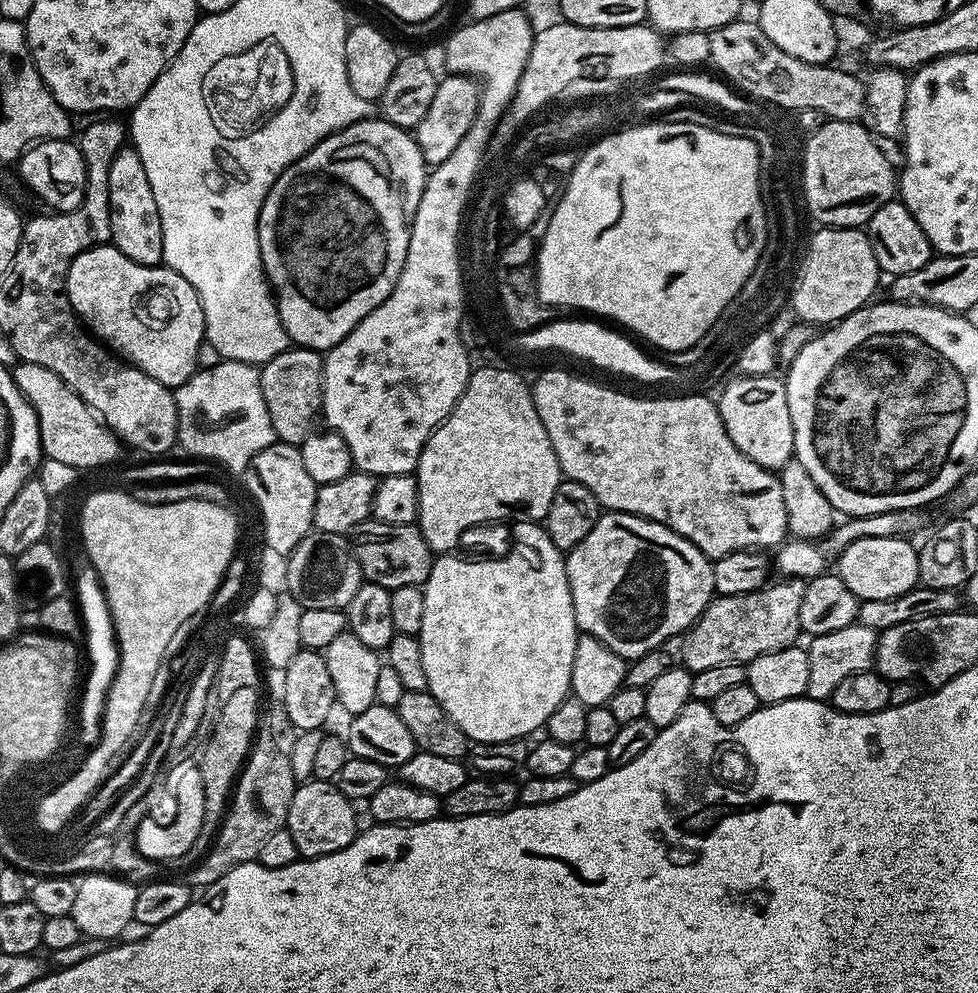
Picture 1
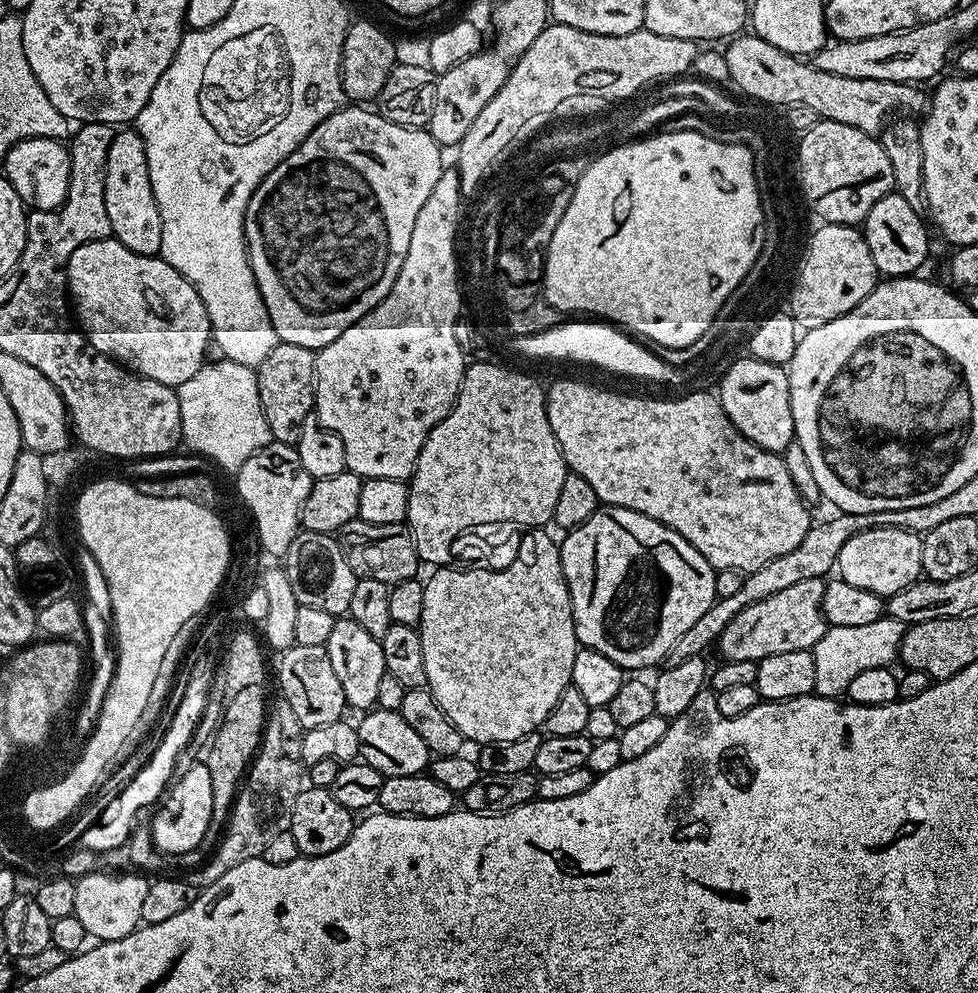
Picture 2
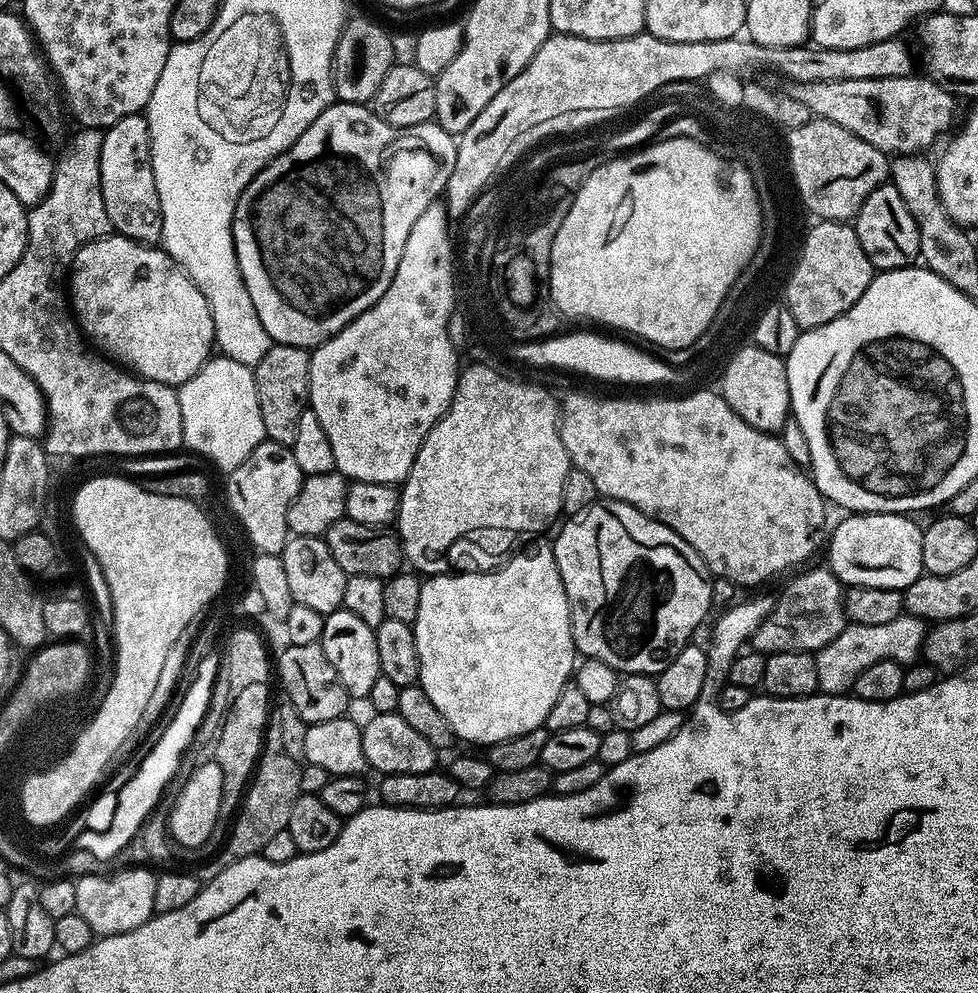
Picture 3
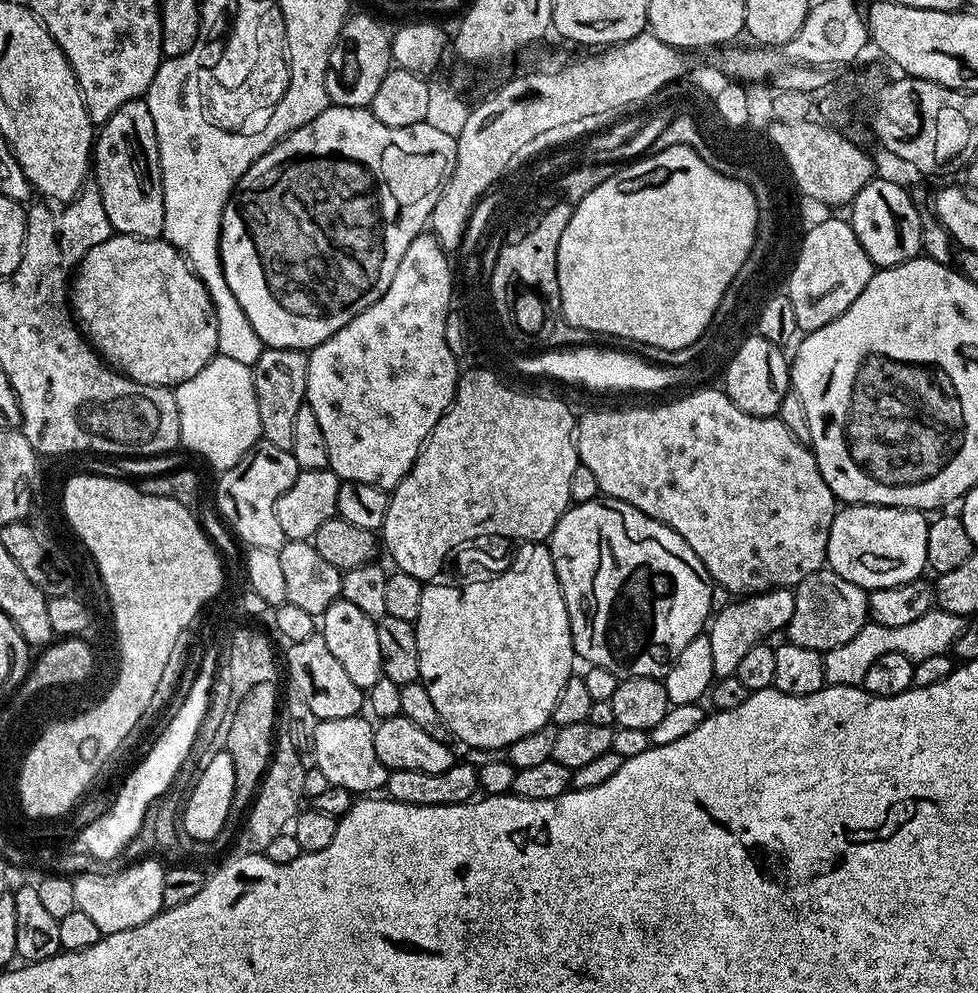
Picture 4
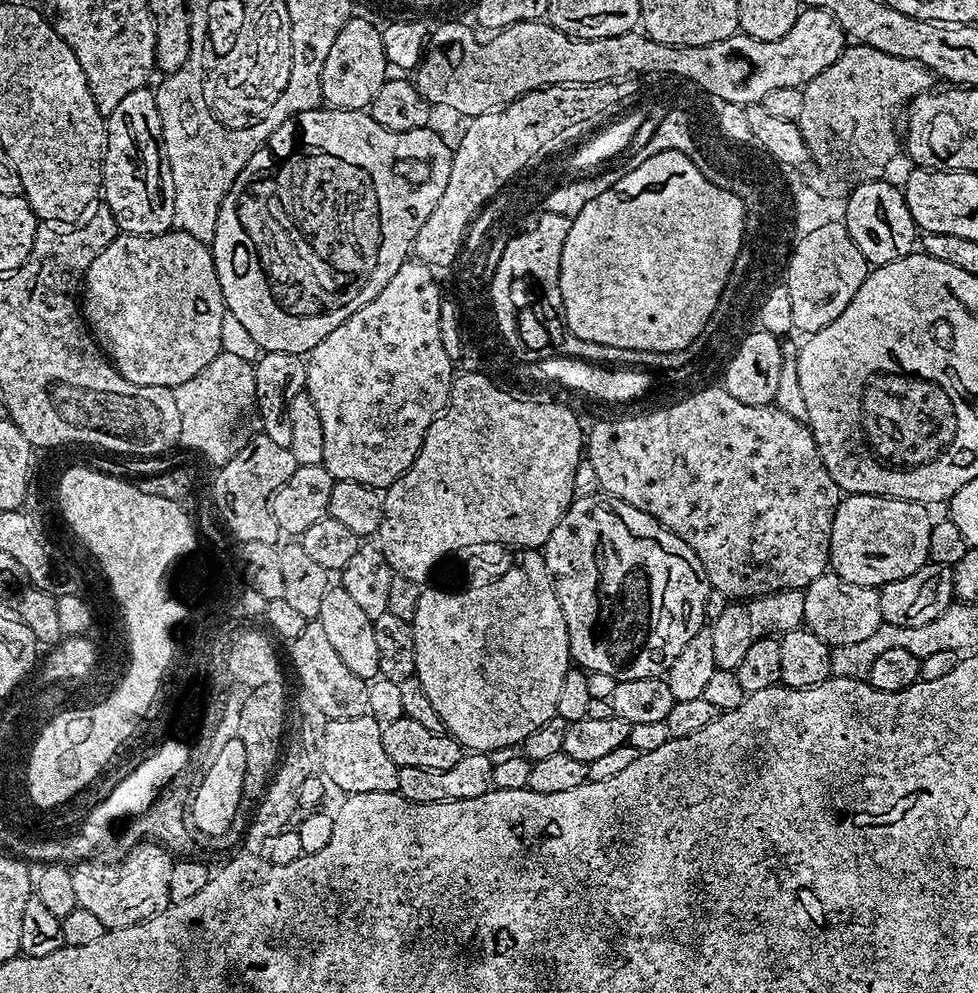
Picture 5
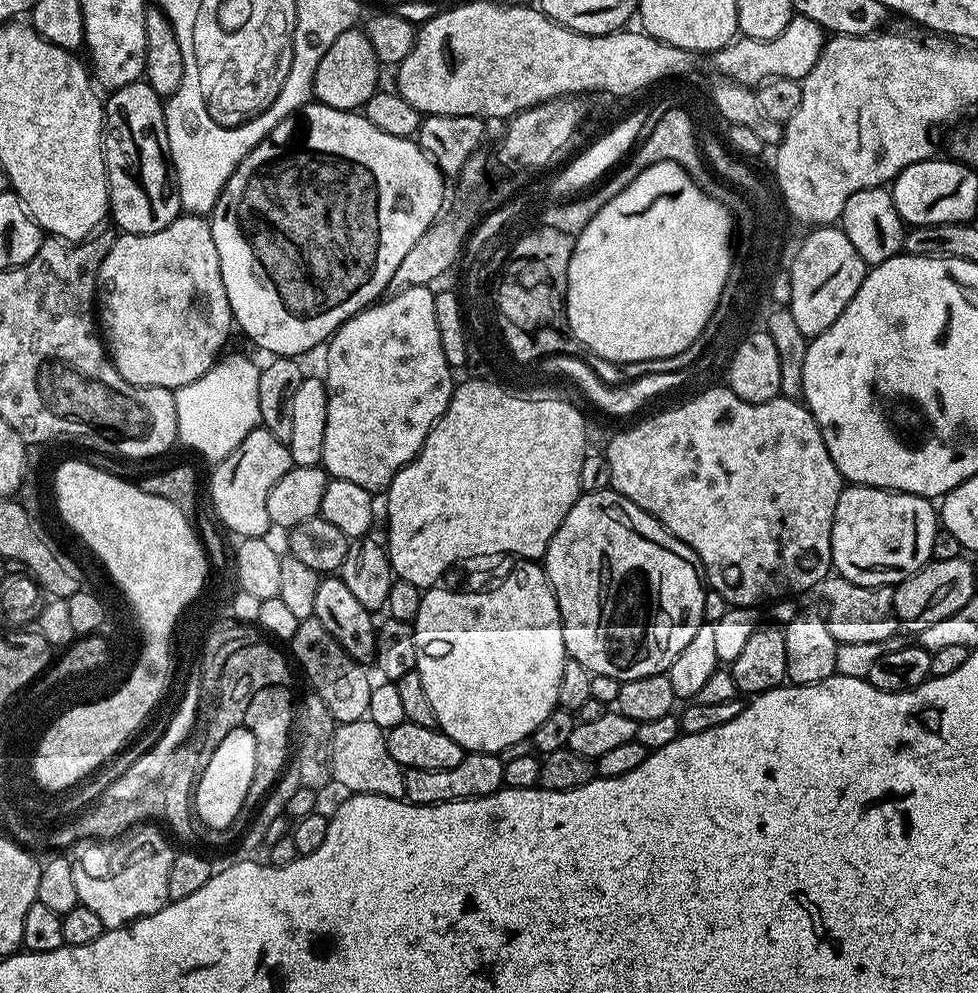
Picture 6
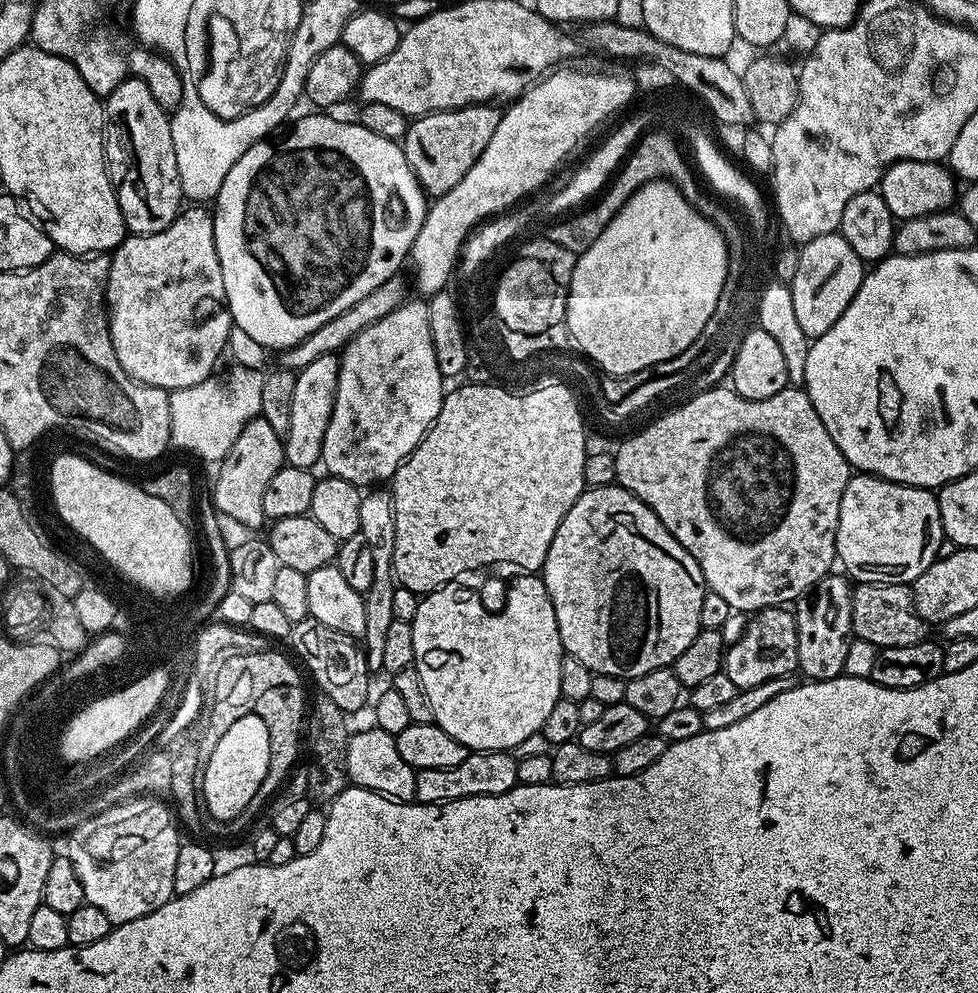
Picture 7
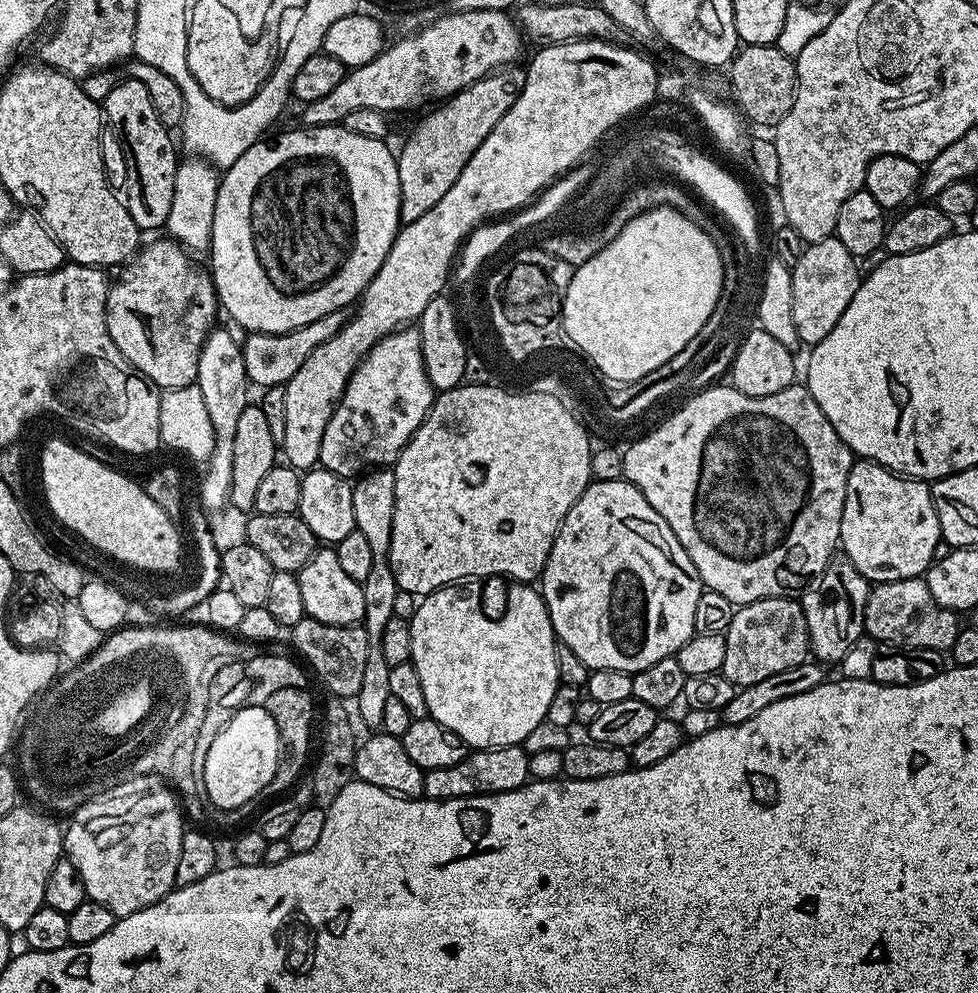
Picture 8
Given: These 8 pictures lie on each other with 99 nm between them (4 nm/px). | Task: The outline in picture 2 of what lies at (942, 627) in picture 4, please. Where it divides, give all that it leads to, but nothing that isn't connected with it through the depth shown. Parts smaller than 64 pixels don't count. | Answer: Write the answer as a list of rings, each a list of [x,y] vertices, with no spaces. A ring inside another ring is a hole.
[[[887,614],[879,620],[866,622],[862,626],[828,626],[822,638],[811,648],[814,658],[815,695],[829,698],[840,698],[845,695],[858,674],[862,670],[886,668],[897,663],[900,655],[900,643],[904,637],[906,625],[892,620]]]

